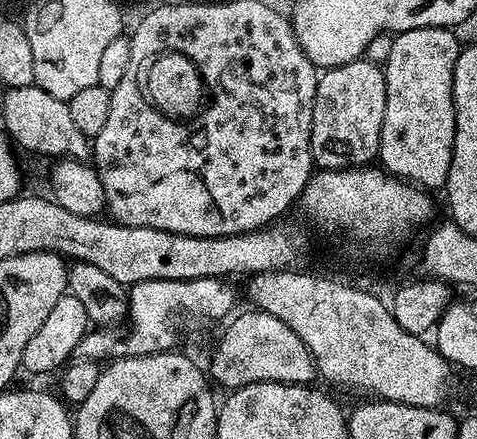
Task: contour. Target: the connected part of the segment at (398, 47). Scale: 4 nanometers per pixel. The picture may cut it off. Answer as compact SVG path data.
M418 28L398 33L383 68L387 83L385 118L381 126L378 163L384 172L424 190L442 189L447 182L453 142L455 141L455 103L453 102L453 70L461 51L461 43L450 28Z

